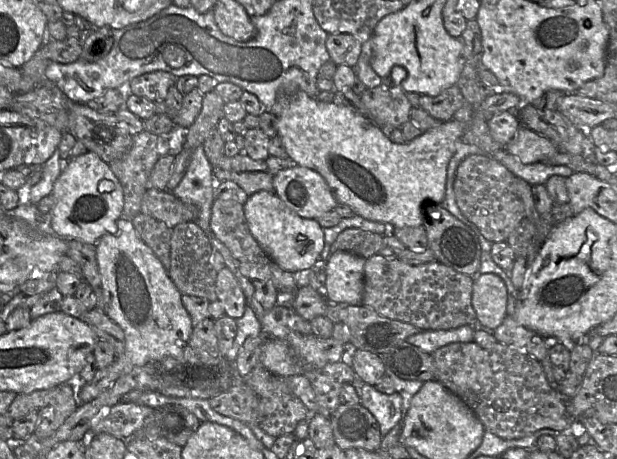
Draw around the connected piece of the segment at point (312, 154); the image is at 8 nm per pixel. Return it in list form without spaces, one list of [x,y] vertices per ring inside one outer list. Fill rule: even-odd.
[[[303,91],[293,93],[285,100],[281,98],[276,118],[277,134],[289,159],[296,165],[319,173],[338,203],[349,206],[364,219],[383,223],[389,228],[422,227],[422,205],[442,207],[448,164],[469,124],[450,120],[423,132],[410,142],[396,144],[389,139],[387,131],[365,116],[336,103],[320,102]]]

